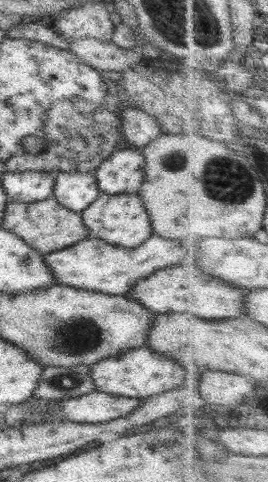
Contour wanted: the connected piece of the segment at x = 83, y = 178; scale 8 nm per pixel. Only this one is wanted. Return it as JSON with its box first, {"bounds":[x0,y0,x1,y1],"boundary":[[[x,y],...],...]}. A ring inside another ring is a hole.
{"bounds":[53,172,98,212],"boundary":[[[60,172],[54,174],[53,196],[63,207],[82,212],[98,197],[97,179],[88,172]]]}

